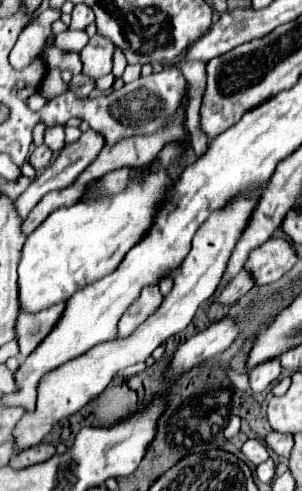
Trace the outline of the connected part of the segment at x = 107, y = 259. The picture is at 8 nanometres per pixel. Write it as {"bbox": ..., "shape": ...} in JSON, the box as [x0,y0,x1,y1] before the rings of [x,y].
{"bbox":[18,170,170,314],"shape":[[[164,170],[158,172],[144,172],[136,178],[136,182],[130,182],[130,186],[112,196],[112,198],[92,198],[92,200],[80,200],[68,208],[56,210],[52,216],[46,218],[40,228],[36,228],[24,242],[20,264],[18,264],[18,298],[20,298],[20,312],[36,314],[40,310],[46,310],[48,306],[66,302],[76,290],[96,282],[98,278],[112,272],[124,258],[124,254],[140,242],[140,238],[148,232],[154,220],[154,212],[160,206],[160,202],[168,196],[170,178]]]}

